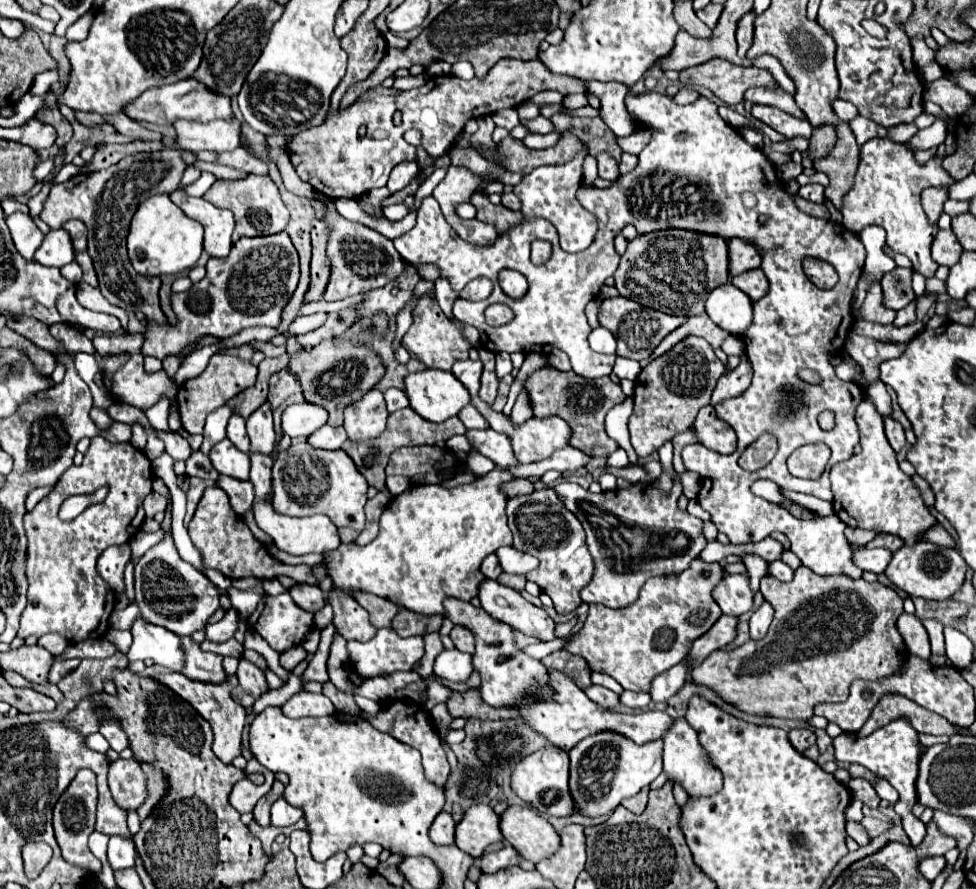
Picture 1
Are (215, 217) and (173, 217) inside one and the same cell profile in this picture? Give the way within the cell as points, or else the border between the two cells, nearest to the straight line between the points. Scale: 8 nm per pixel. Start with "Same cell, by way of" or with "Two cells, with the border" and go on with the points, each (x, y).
Two cells, with the border (169, 195), (174, 205), (181, 208), (189, 218), (203, 225), (204, 250)

